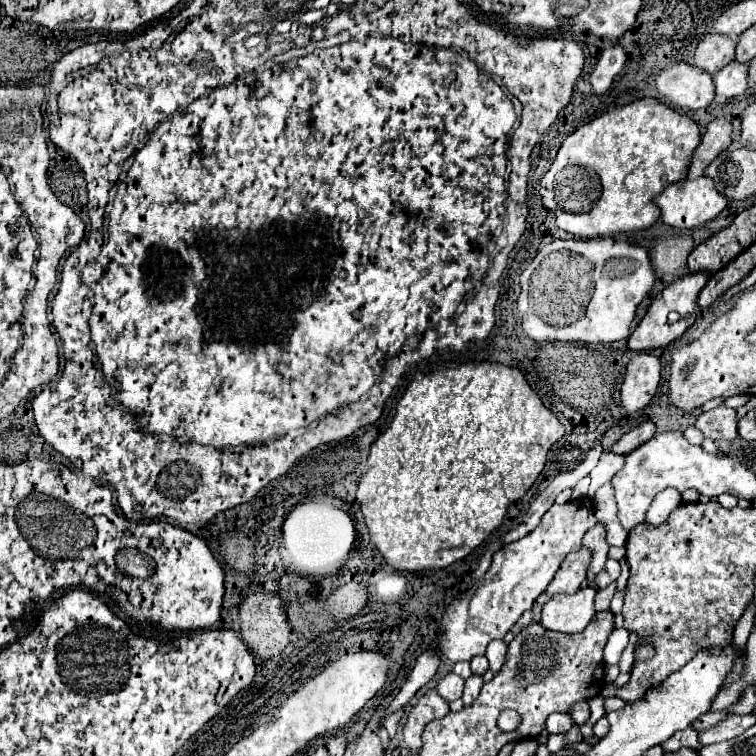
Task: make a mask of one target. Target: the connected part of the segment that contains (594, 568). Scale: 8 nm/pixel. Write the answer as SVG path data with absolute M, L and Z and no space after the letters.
M596 524L592 530L588 530L588 534L582 538L582 544L584 548L588 548L592 552L592 560L590 560L590 566L588 566L588 572L586 572L586 580L588 580L588 586L596 590L596 584L594 584L594 578L596 574L604 568L606 560L608 560L608 542L606 542L606 532L600 524Z

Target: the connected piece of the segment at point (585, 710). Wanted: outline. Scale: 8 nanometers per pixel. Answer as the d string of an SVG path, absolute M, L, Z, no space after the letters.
M576 702L572 708L570 708L570 716L576 724L584 724L584 720L590 716L590 708L588 708L588 702Z

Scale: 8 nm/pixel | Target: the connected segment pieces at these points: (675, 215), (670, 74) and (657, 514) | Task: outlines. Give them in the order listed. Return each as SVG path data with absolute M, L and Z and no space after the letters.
M700 176L696 180L680 180L670 184L656 196L656 204L660 206L660 218L664 224L674 228L698 228L704 226L708 220L716 218L726 208L728 200L718 194L714 182L708 176Z
M680 62L656 78L658 92L676 108L700 110L714 100L714 80L708 72Z
M674 488L662 490L662 492L656 494L656 498L652 500L652 504L650 504L648 512L646 512L644 522L660 526L660 524L668 518L668 514L680 504L680 500L682 500L682 498L680 498L680 492L678 492L678 490L674 490Z

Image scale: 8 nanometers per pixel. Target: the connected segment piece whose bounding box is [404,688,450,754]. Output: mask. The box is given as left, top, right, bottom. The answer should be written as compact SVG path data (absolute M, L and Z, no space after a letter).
M428 690L412 708L408 714L408 720L404 724L404 742L408 744L410 752L416 754L422 748L422 730L428 722L442 718L450 712L448 702L444 702L444 698L440 698L438 690Z

